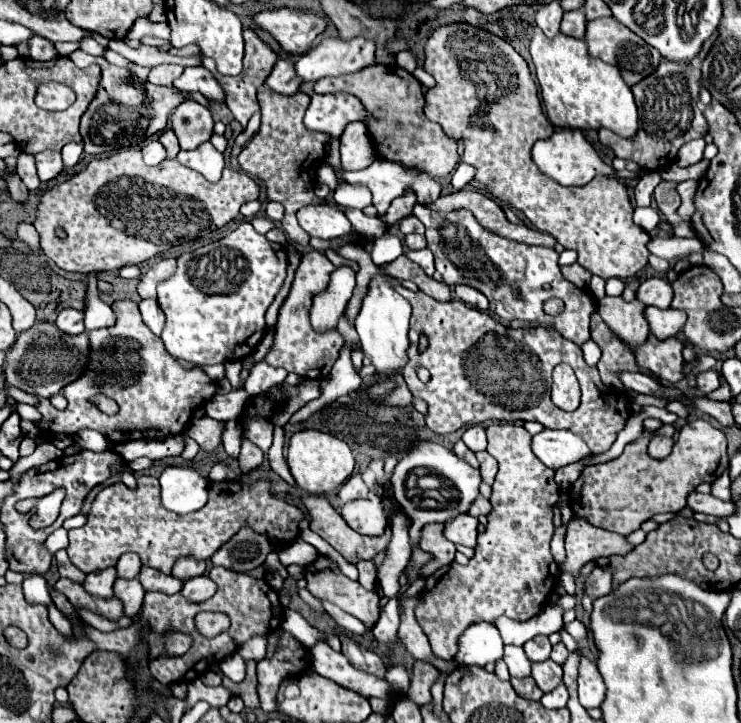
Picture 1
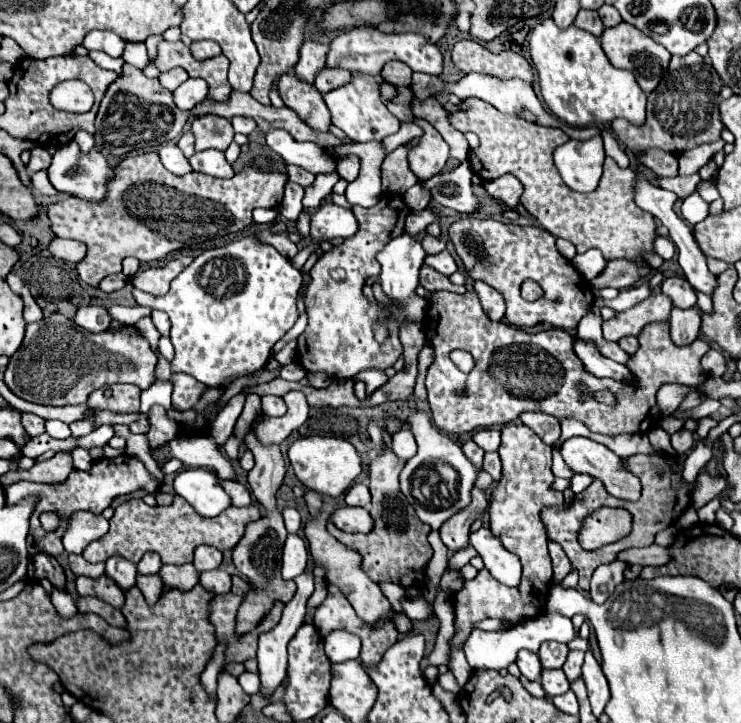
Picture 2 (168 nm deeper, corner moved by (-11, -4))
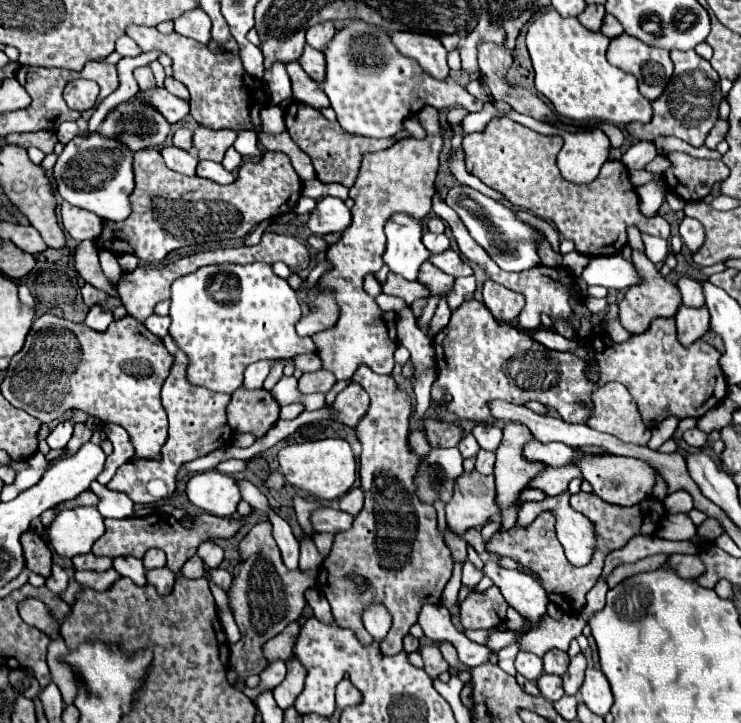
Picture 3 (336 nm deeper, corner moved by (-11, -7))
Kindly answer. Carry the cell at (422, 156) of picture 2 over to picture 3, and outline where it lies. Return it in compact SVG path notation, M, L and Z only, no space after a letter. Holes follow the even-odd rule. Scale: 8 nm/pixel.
M427 106L423 110L419 110L415 114L421 122L421 126L425 128L427 136L423 140L415 140L415 138L401 138L395 140L395 144L387 150L381 152L373 152L367 154L363 158L359 176L351 188L351 198L355 202L355 206L351 208L353 214L353 222L347 228L347 232L343 232L341 240L337 244L333 244L327 250L327 262L329 262L329 270L319 278L319 290L321 292L331 292L335 296L335 302L339 306L339 320L335 326L325 328L317 334L313 334L313 342L317 346L317 354L321 358L321 364L325 370L333 372L337 380L349 380L355 372L355 368L359 364L367 364L373 372L377 374L391 374L395 362L393 362L393 352L397 348L397 330L395 312L383 312L377 302L363 290L363 280L367 274L377 274L383 266L383 248L385 248L385 224L387 220L397 214L397 212L407 212L409 216L413 216L415 220L425 220L427 214L431 212L431 200L435 194L435 176L439 170L439 156L441 156L441 148L443 148L443 138L441 138L441 130L439 130L439 116L437 110Z

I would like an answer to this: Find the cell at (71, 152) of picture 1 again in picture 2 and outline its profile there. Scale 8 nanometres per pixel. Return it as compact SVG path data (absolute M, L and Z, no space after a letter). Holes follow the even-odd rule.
M79 131L79 133L75 135L75 141L79 143L79 147L81 147L81 151L83 151L83 153L89 153L89 151L91 151L91 147L95 145L93 135L91 135L91 133L87 133L87 131Z

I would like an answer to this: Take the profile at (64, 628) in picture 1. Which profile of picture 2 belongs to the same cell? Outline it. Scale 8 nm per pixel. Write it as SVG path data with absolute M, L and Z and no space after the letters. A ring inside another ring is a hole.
M53 589L51 591L51 601L53 601L55 609L59 611L59 615L65 617L65 619L67 617L73 617L77 613L75 603L73 603L73 597L69 595L67 589Z

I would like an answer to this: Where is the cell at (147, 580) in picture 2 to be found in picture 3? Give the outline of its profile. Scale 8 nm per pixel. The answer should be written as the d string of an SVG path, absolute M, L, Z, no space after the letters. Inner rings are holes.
M169 568L147 570L147 584L153 584L161 596L167 596L175 584L175 574Z

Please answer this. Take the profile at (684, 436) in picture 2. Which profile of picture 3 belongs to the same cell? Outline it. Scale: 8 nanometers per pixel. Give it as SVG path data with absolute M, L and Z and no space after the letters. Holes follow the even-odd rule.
M693 428L693 430L687 430L687 432L683 434L683 440L685 440L685 444L691 446L691 448L701 448L701 446L707 444L707 434L703 434L703 432L699 432L697 428Z

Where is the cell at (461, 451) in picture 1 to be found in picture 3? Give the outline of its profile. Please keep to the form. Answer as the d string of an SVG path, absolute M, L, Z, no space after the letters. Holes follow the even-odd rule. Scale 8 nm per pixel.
M469 434L469 436L465 436L465 438L459 442L459 450L461 450L461 454L463 454L465 458L473 458L473 456L477 456L477 452L479 452L479 444L477 444L477 440Z

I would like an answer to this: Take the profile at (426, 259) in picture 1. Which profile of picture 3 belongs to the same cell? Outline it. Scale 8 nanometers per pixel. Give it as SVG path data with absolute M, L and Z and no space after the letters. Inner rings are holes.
M447 250L443 254L433 254L429 260L433 266L437 266L439 270L443 270L445 274L451 274L453 278L459 276L471 276L473 270L469 268L469 264L455 252L455 250Z

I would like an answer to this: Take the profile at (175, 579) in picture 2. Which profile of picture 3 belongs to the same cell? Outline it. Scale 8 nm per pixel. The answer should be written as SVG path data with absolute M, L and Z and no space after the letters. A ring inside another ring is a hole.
M193 556L193 558L189 558L189 560L183 564L181 574L183 574L185 578L203 578L203 576L205 576L205 566L203 566L203 562L201 562L197 556Z

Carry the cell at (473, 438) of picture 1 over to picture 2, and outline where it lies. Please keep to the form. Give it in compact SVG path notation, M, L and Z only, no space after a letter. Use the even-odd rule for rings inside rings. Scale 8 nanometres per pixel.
M491 427L491 429L481 429L473 435L473 441L483 449L483 451L497 451L499 449L499 427Z

